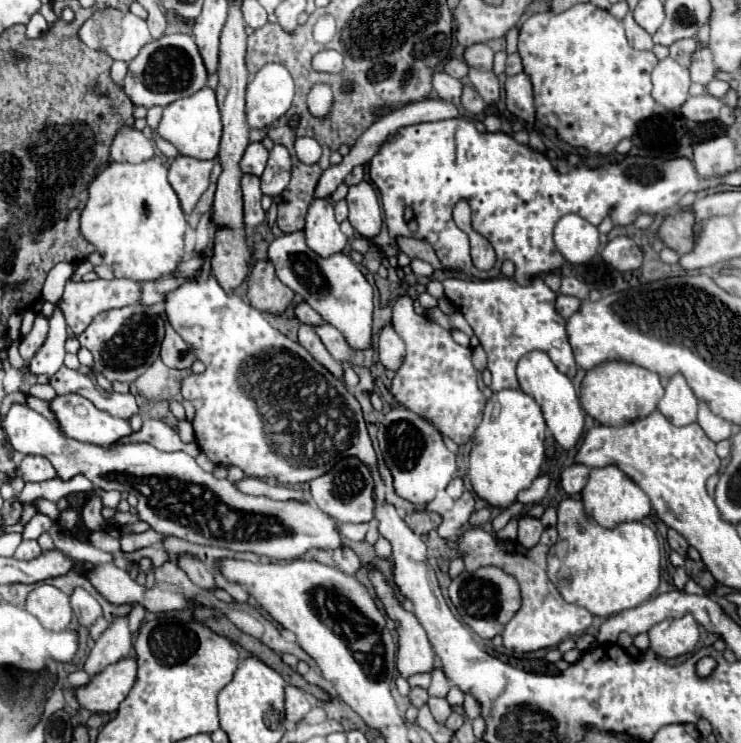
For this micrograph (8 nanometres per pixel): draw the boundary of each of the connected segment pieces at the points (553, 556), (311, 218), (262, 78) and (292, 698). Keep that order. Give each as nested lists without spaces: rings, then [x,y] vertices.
[[[577,498],[561,500],[561,504],[557,506],[557,518],[559,542],[547,554],[547,574],[567,602],[583,606],[595,616],[607,618],[621,610],[643,604],[657,592],[661,582],[661,550],[659,540],[649,526],[645,526],[643,522],[627,522],[619,524],[615,530],[603,528],[595,520],[591,520],[591,516],[587,516],[581,500]]]
[[[315,198],[309,204],[305,236],[307,236],[307,246],[323,258],[337,254],[345,248],[347,236],[341,232],[335,220],[333,202],[329,198]]]
[[[283,64],[263,66],[247,86],[247,122],[251,128],[267,128],[279,120],[293,102],[295,84]]]
[[[295,686],[285,688],[285,716],[287,716],[287,720],[301,722],[311,708],[313,708],[311,698],[301,688],[295,688]]]

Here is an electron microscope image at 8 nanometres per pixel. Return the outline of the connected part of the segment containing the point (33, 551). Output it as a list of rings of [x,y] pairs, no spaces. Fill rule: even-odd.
[[[23,540],[15,552],[17,560],[33,560],[35,556],[41,554],[41,548],[37,544],[37,540]]]

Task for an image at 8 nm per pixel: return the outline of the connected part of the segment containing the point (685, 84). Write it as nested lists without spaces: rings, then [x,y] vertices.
[[[671,58],[659,60],[659,64],[653,68],[651,82],[653,82],[653,98],[667,110],[681,108],[683,102],[689,98],[691,86],[689,70]]]

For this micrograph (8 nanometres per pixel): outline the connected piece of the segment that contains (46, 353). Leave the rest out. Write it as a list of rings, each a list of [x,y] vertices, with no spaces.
[[[55,308],[53,316],[49,318],[47,340],[39,348],[35,358],[29,362],[31,374],[55,374],[63,366],[65,340],[67,340],[67,324],[61,310]]]

